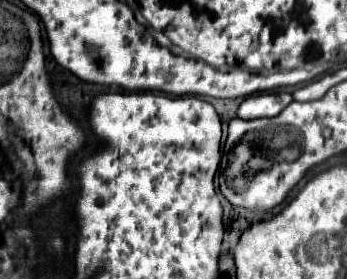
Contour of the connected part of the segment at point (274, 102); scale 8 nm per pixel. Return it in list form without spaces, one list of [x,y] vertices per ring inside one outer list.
[[[288,92],[254,94],[254,96],[248,96],[248,98],[240,104],[240,108],[238,108],[238,118],[254,120],[254,118],[278,116],[290,102],[292,102],[292,96],[290,96]]]

